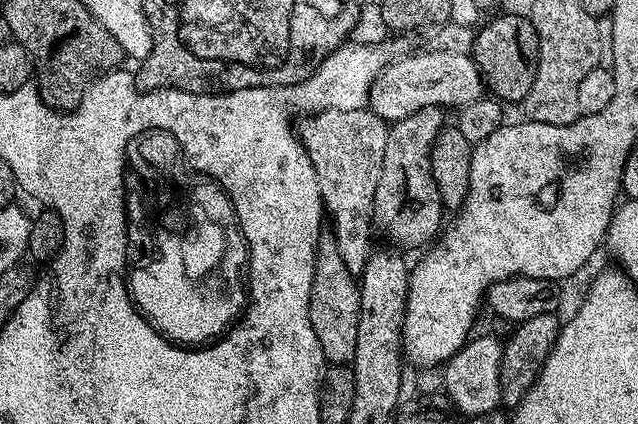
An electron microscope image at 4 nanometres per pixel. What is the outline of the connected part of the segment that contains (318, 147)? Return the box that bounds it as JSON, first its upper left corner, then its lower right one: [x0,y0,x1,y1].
[297,107,389,275]

